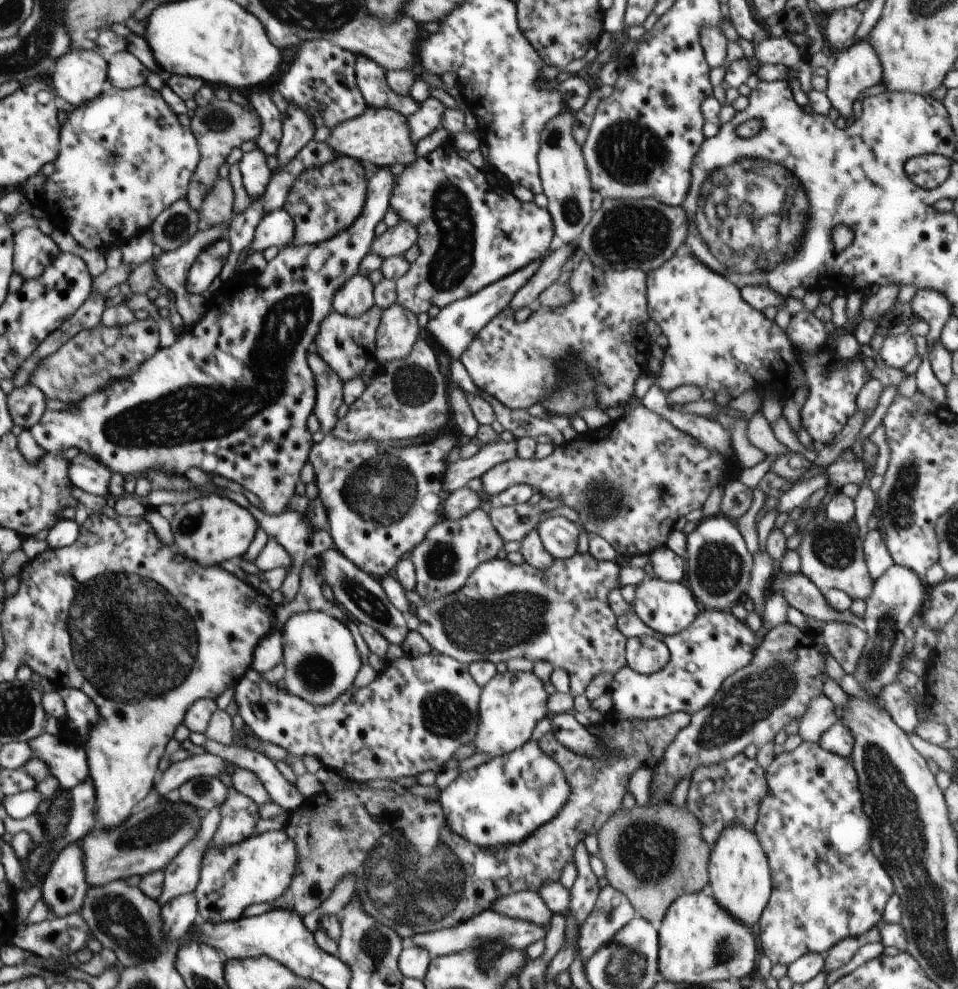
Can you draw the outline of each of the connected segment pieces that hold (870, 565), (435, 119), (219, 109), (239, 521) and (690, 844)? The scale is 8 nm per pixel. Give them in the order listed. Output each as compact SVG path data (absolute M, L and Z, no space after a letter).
M869 530L866 534L866 539L863 541L863 552L866 568L868 568L868 574L872 575L872 580L882 576L890 566L895 564L878 530Z
M429 97L418 106L418 110L408 116L408 128L410 128L410 140L414 146L432 135L440 128L440 120L444 114L444 104L436 98Z
M215 97L206 106L198 106L194 110L194 117L191 119L190 130L192 130L192 134L195 134L195 137L198 139L199 150L202 152L202 160L199 162L194 177L191 179L186 200L196 211L202 208L204 198L212 190L212 186L215 186L214 180L218 178L218 168L226 162L228 154L234 148L240 148L244 142L254 140L254 138L258 139L260 132L262 132L262 124L260 124L260 118L258 118L256 110L250 105L241 106L232 101L232 99L218 100Z
M215 494L196 498L177 508L170 525L176 542L176 551L188 560L198 562L198 566L216 566L226 560L244 556L258 528L258 522L246 508L238 506L227 497Z
M666 802L662 806L640 808L636 805L632 811L621 808L610 816L597 836L600 847L599 858L604 863L605 878L609 885L624 894L632 904L636 915L648 920L656 929L662 926L662 920L670 904L678 896L700 892L704 886L709 885L708 860L712 847L702 838L700 822L686 807L678 808L673 803Z

